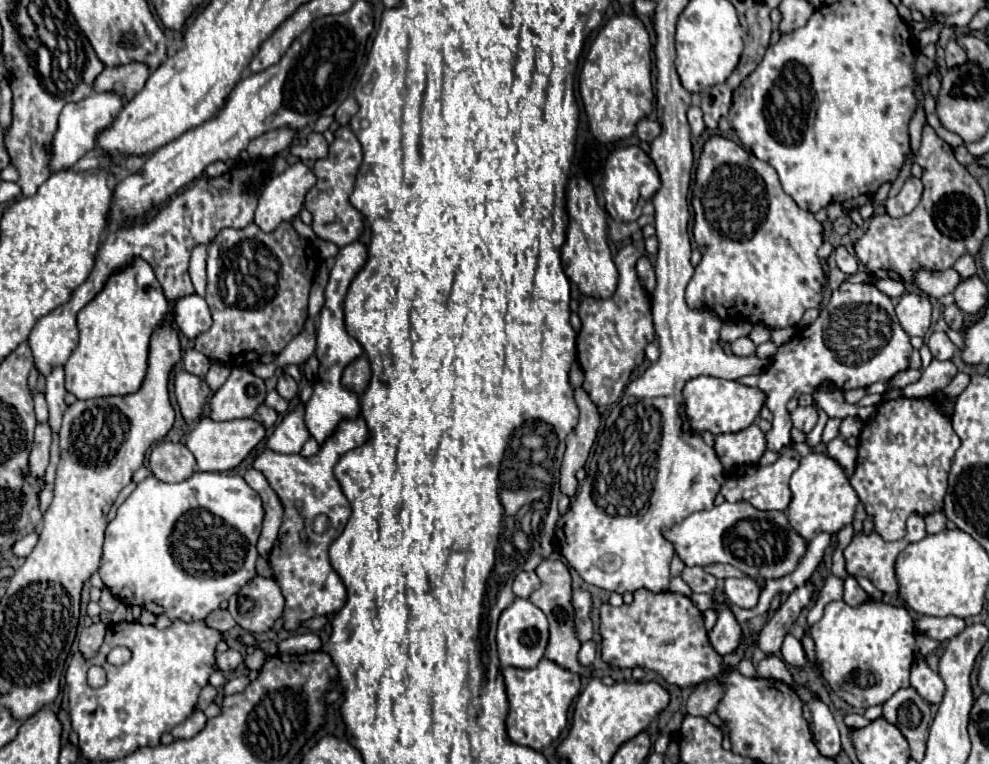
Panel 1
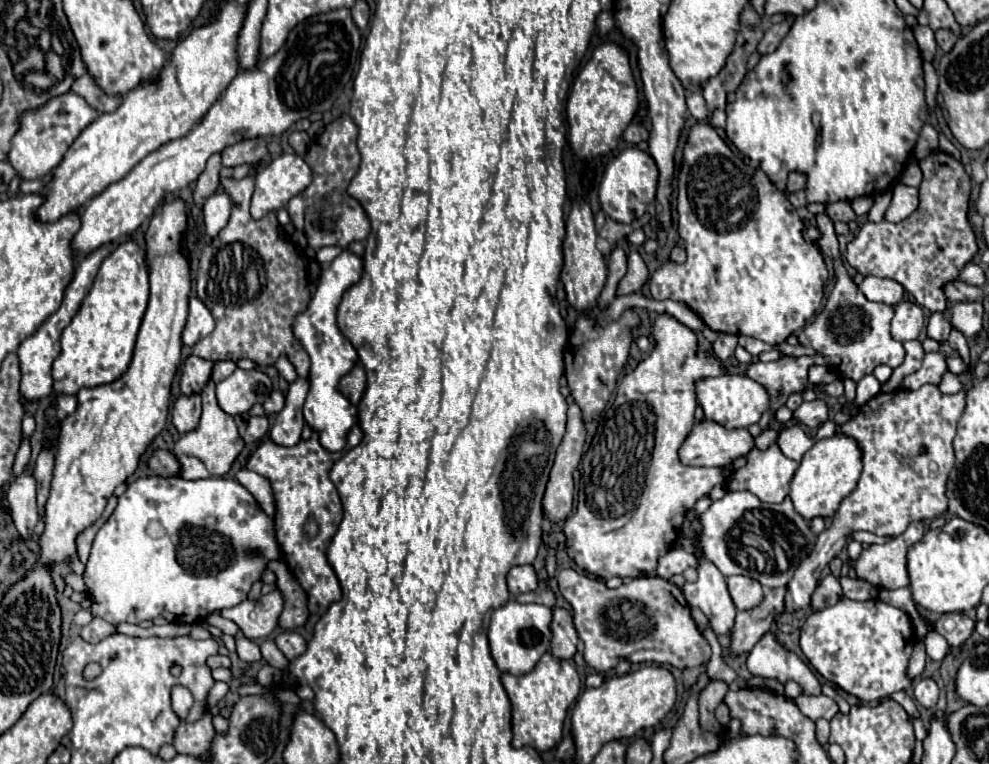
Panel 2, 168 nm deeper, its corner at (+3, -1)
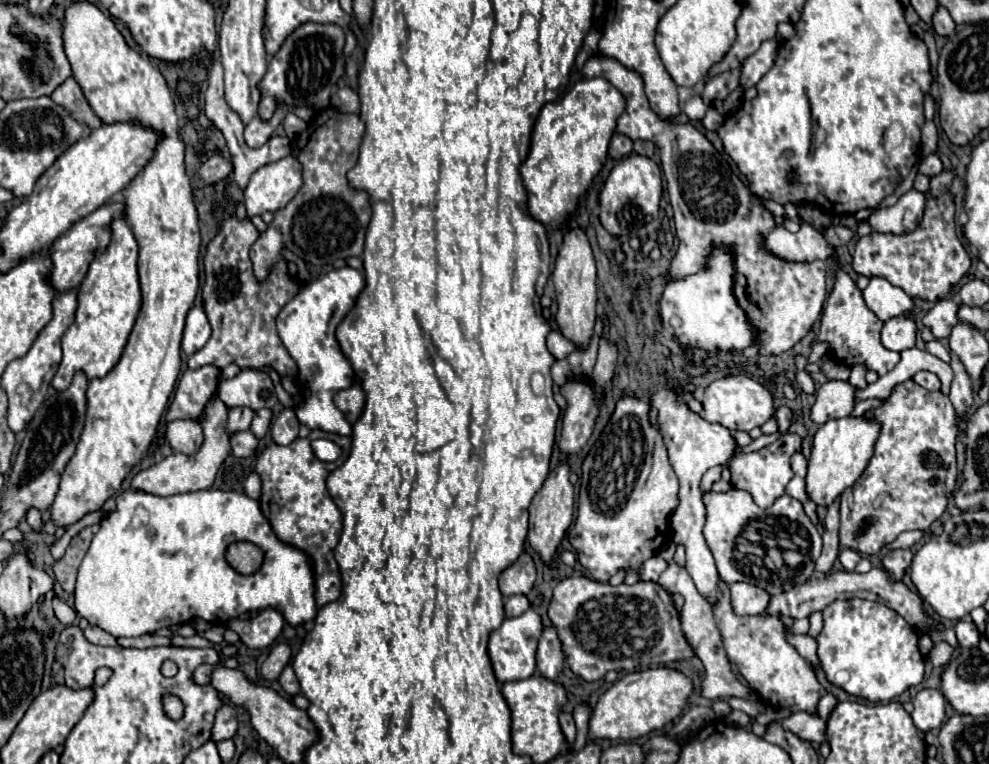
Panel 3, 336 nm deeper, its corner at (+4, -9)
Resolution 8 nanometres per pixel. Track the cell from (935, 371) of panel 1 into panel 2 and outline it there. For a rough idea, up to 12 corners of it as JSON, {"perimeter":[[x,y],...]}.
{"perimeter":[[927,353],[923,367],[907,375],[905,389],[939,385],[947,371],[941,353]]}

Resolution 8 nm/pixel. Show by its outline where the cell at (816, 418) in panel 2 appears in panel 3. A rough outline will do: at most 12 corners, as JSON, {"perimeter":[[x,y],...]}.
{"perimeter":[[828,381],[816,393],[810,419],[818,425],[848,417],[854,387]]}

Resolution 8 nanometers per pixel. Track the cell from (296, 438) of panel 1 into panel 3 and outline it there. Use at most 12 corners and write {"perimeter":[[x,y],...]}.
{"perimeter":[[292,407],[282,409],[270,429],[274,443],[290,445],[300,421]]}

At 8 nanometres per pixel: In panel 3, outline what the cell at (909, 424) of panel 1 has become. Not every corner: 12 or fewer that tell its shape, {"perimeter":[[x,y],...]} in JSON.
{"perimeter":[[898,385],[864,417],[874,455],[842,493],[842,547],[876,555],[946,511],[948,395]]}

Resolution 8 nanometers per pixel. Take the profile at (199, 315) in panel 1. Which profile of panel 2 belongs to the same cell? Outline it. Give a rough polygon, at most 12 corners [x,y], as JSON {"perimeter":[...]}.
{"perimeter":[[191,297],[183,343],[193,347],[215,327],[209,309]]}

